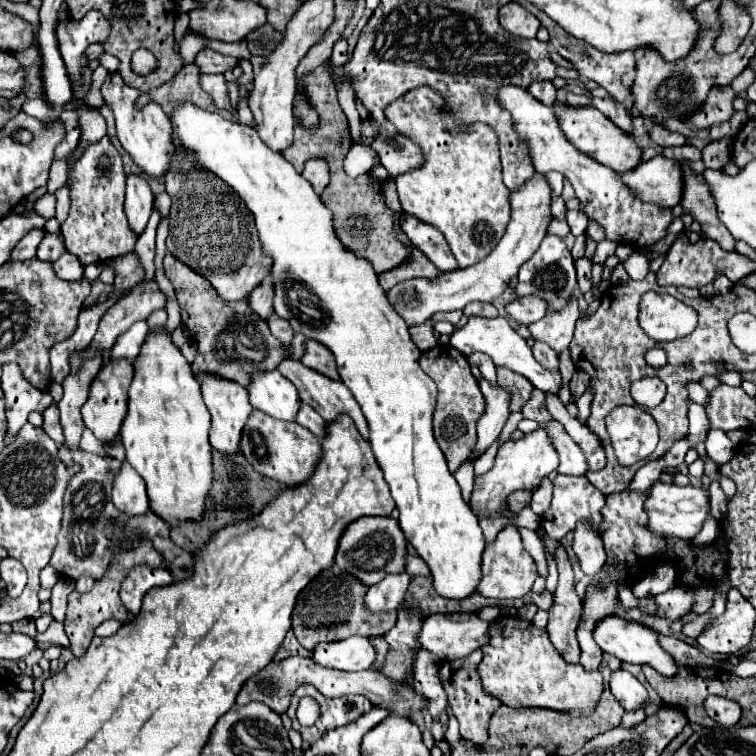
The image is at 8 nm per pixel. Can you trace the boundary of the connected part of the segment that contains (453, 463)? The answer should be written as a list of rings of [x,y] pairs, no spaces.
[[[437,344],[435,348],[421,354],[419,364],[439,388],[437,408],[433,414],[433,432],[447,458],[449,470],[455,472],[473,452],[473,442],[477,440],[477,418],[481,418],[481,412],[485,412],[485,398],[479,390],[479,382],[471,374],[467,358],[459,350],[453,350],[453,346]]]

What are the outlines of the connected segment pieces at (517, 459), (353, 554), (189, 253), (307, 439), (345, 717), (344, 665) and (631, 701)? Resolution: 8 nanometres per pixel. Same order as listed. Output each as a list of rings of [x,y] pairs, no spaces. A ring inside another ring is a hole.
[[[539,426],[535,432],[525,434],[521,440],[507,440],[505,444],[499,446],[493,468],[481,476],[475,476],[475,488],[469,506],[477,518],[487,516],[503,518],[507,514],[509,494],[513,494],[515,490],[533,490],[541,482],[541,478],[553,472],[555,468],[557,468],[557,452],[549,442],[543,426]]]
[[[365,516],[351,522],[339,540],[339,550],[335,556],[335,564],[353,574],[365,586],[373,586],[381,582],[387,574],[401,574],[405,572],[405,558],[407,558],[407,538],[399,526],[399,522],[391,516]]]
[[[167,172],[165,184],[173,198],[167,250],[203,278],[207,274],[207,280],[225,302],[239,302],[241,298],[247,298],[271,268],[271,260],[261,252],[253,214],[219,178],[189,182],[185,176]]]
[[[253,410],[241,434],[241,452],[257,472],[281,482],[283,486],[299,486],[313,474],[321,456],[321,442],[313,432],[305,430],[297,422],[281,422],[269,418],[269,414],[263,414],[261,410]]]
[[[309,684],[299,686],[295,692],[297,692],[297,694],[307,694],[307,696],[311,696],[311,698],[315,698],[317,704],[321,706],[321,716],[319,716],[319,720],[317,720],[311,728],[299,726],[297,718],[293,716],[295,694],[293,694],[293,700],[291,700],[289,710],[285,712],[285,714],[291,718],[293,728],[295,728],[297,732],[301,732],[305,744],[317,742],[317,738],[321,738],[325,730],[335,728],[335,726],[349,724],[349,722],[357,720],[361,714],[367,714],[367,712],[373,708],[373,704],[369,702],[369,698],[365,698],[365,696],[361,696],[361,694],[347,694],[347,696],[341,696],[341,698],[323,698],[323,694],[321,694],[315,686],[309,686]]]
[[[353,636],[341,642],[321,642],[313,648],[311,660],[325,668],[337,668],[347,672],[369,670],[375,658],[371,642],[363,636]]]
[[[623,668],[611,672],[609,688],[625,710],[635,710],[647,702],[647,690],[643,688],[643,684]]]

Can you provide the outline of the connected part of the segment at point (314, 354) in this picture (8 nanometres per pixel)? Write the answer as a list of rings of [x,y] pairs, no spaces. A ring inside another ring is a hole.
[[[313,340],[305,342],[305,354],[303,354],[301,362],[305,366],[309,366],[309,368],[313,368],[313,370],[317,370],[317,372],[321,372],[321,374],[325,374],[329,378],[333,378],[333,380],[339,378],[333,354],[325,346],[321,346],[319,342],[313,342]]]

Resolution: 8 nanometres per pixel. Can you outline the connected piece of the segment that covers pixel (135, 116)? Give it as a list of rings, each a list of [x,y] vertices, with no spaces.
[[[109,72],[109,76],[105,78],[105,82],[101,86],[101,94],[103,94],[105,104],[111,108],[113,116],[115,116],[119,142],[131,154],[135,164],[151,176],[165,174],[169,156],[173,152],[173,144],[171,144],[171,132],[169,132],[171,126],[169,126],[169,120],[165,118],[165,112],[161,110],[161,106],[157,106],[157,102],[147,102],[145,106],[139,106],[137,98],[143,92],[139,88],[127,86],[123,82],[121,74],[117,74],[117,72]]]

